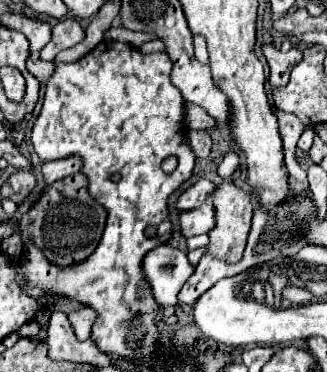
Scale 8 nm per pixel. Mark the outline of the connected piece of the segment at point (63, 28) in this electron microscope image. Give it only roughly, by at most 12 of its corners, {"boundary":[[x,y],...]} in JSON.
{"boundary":[[73,17],[53,27],[53,39],[43,47],[41,59],[53,61],[59,51],[85,39]]}

